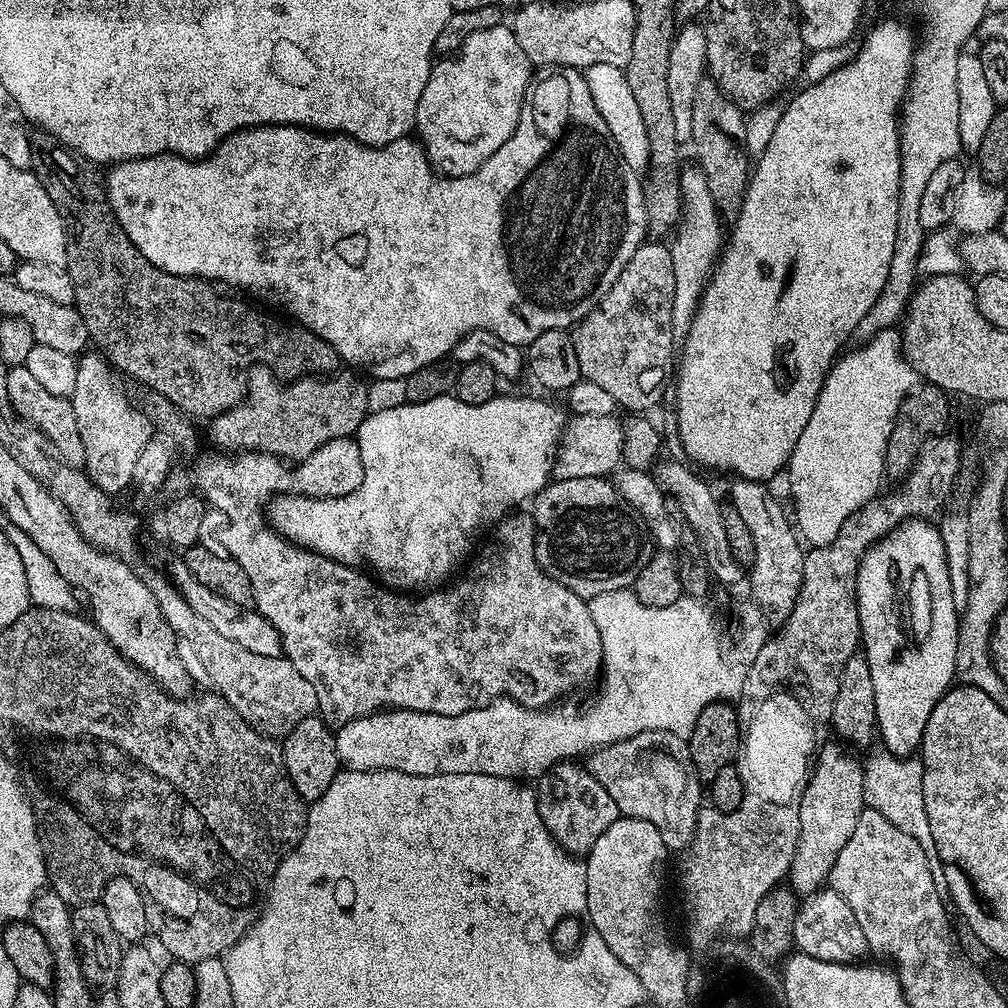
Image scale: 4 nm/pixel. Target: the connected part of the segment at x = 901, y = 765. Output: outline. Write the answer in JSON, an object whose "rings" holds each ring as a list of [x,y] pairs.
{"rings":[[[882,752],[874,755],[870,762],[864,764],[863,800],[865,807],[877,810],[885,815],[894,826],[905,830],[918,842],[925,851],[926,862],[933,875],[939,897],[947,901],[949,887],[946,885],[945,871],[941,859],[938,858],[937,846],[934,845],[934,836],[930,833],[930,822],[927,821],[925,799],[922,795],[922,774],[924,768],[918,760],[901,760],[891,753]]]}

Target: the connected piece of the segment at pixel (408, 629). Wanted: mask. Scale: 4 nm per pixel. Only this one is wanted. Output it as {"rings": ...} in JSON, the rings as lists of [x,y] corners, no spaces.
{"rings":[[[350,436],[334,438],[330,442],[326,442],[326,446],[314,450],[314,454],[310,454],[295,466],[289,466],[282,462],[278,456],[269,456],[262,452],[248,450],[243,454],[233,455],[227,464],[216,464],[216,468],[212,468],[212,464],[199,463],[194,468],[194,480],[204,480],[204,488],[208,488],[208,494],[203,499],[206,500],[212,496],[212,500],[216,500],[216,506],[220,504],[218,510],[222,510],[222,514],[226,514],[228,527],[224,529],[224,545],[232,560],[238,562],[238,566],[242,566],[242,570],[246,570],[246,578],[250,578],[252,604],[257,612],[261,612],[272,623],[274,630],[278,630],[284,659],[294,666],[294,670],[298,670],[298,674],[302,674],[306,678],[306,682],[310,682],[310,686],[314,686],[316,707],[325,724],[329,726],[345,724],[347,720],[356,720],[359,716],[370,716],[377,710],[407,710],[457,716],[504,697],[509,700],[517,700],[518,703],[524,704],[528,708],[546,708],[557,703],[561,698],[567,697],[564,695],[571,688],[580,688],[583,684],[590,683],[592,679],[593,683],[601,675],[604,666],[602,638],[598,634],[598,626],[594,626],[594,618],[590,618],[588,600],[574,594],[574,590],[562,586],[562,582],[550,578],[550,574],[546,574],[542,570],[542,566],[536,560],[536,522],[527,511],[513,511],[495,525],[494,531],[491,533],[491,535],[493,534],[492,541],[481,550],[480,557],[469,566],[468,573],[457,584],[449,583],[439,590],[417,595],[420,596],[417,600],[412,597],[415,595],[389,590],[385,585],[373,579],[371,575],[350,568],[346,564],[339,564],[337,560],[319,556],[316,552],[312,552],[308,548],[301,548],[300,545],[292,543],[291,540],[285,540],[277,532],[272,531],[272,526],[268,523],[266,515],[266,501],[277,494],[295,492],[298,496],[345,496],[358,490],[364,477],[364,467],[360,461],[361,445],[355,443],[357,441]]]}

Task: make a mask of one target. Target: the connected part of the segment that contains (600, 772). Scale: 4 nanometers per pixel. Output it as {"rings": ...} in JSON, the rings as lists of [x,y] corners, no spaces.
{"rings":[[[643,731],[633,738],[626,738],[622,742],[607,744],[596,749],[587,760],[588,773],[602,785],[602,790],[606,790],[606,794],[610,794],[610,798],[614,798],[621,815],[640,817],[644,821],[653,823],[658,827],[658,832],[669,851],[682,852],[691,845],[697,826],[697,815],[703,803],[701,800],[704,786],[693,764],[685,737],[670,734],[669,731]]]}

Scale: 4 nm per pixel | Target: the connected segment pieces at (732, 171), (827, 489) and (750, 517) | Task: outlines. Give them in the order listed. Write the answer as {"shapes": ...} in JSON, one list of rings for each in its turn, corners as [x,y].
{"shapes":[[[[711,78],[701,79],[698,94],[694,94],[690,144],[691,147],[696,147],[695,163],[706,178],[716,208],[728,222],[735,220],[739,214],[750,179],[750,160],[748,164],[748,156],[744,153],[744,139],[748,136],[744,116],[742,109],[733,100],[728,99]]],[[[896,328],[882,330],[856,347],[860,348],[853,352],[845,351],[828,371],[814,406],[814,414],[810,414],[810,422],[806,422],[806,430],[802,430],[798,446],[794,446],[786,469],[788,488],[796,503],[794,524],[803,543],[812,548],[821,548],[834,542],[834,538],[838,538],[838,530],[842,530],[842,522],[876,499],[881,491],[880,483],[886,480],[886,446],[890,442],[894,422],[902,402],[918,384],[916,371],[904,356],[902,336]]],[[[733,479],[730,502],[742,514],[750,535],[754,538],[754,562],[752,572],[751,599],[764,609],[773,621],[783,622],[788,619],[802,586],[804,577],[805,549],[793,521],[784,513],[782,505],[776,501],[767,483],[758,480]]]]}

